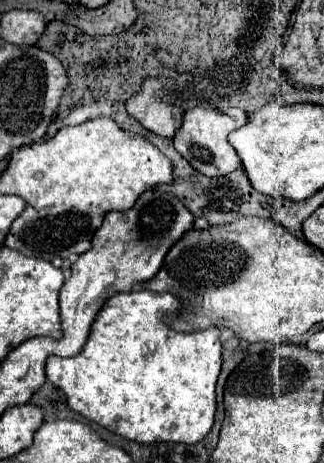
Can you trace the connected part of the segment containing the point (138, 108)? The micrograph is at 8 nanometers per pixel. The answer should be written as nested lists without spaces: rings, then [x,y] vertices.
[[[145,77],[141,91],[127,99],[127,111],[133,115],[147,131],[161,137],[173,137],[181,125],[181,107],[169,105],[157,97],[157,87],[165,81],[161,77]]]

